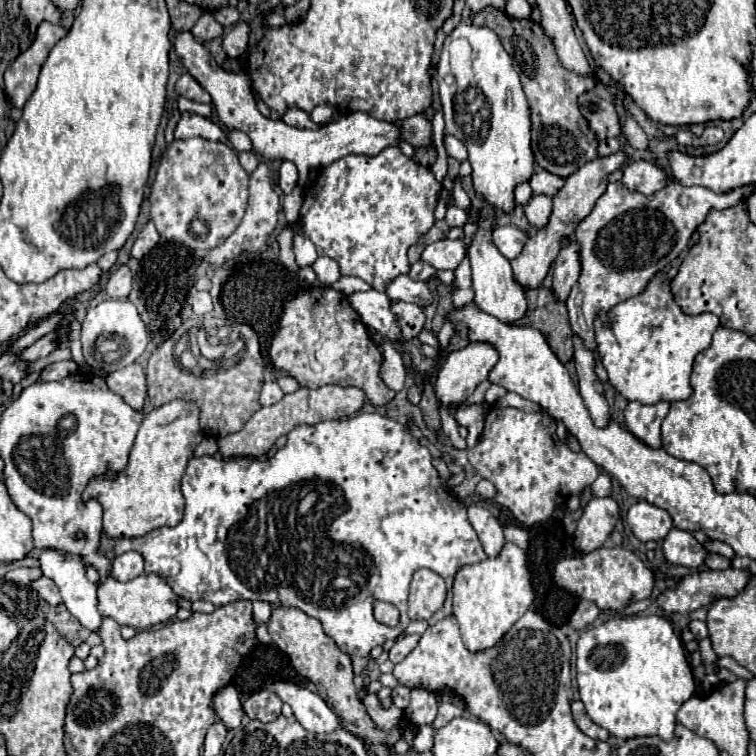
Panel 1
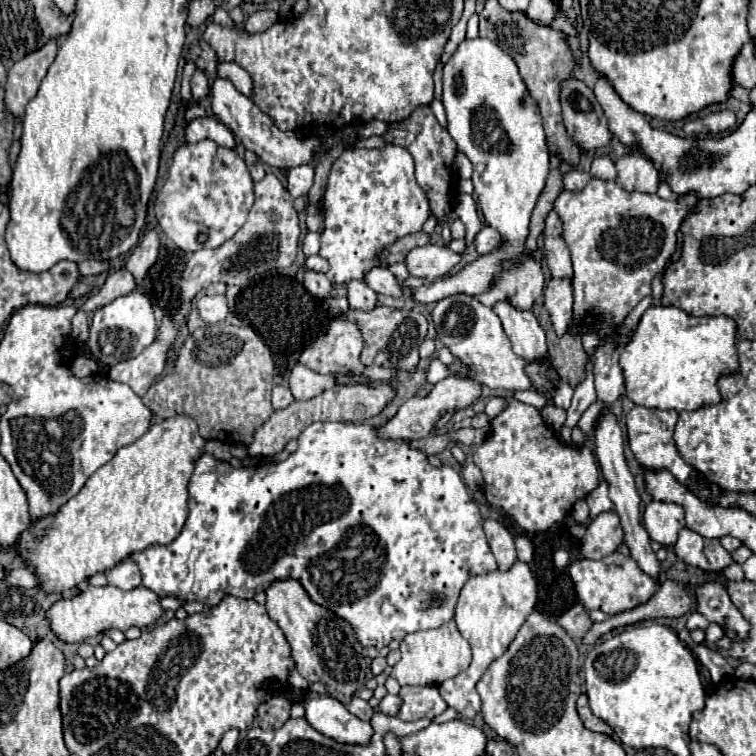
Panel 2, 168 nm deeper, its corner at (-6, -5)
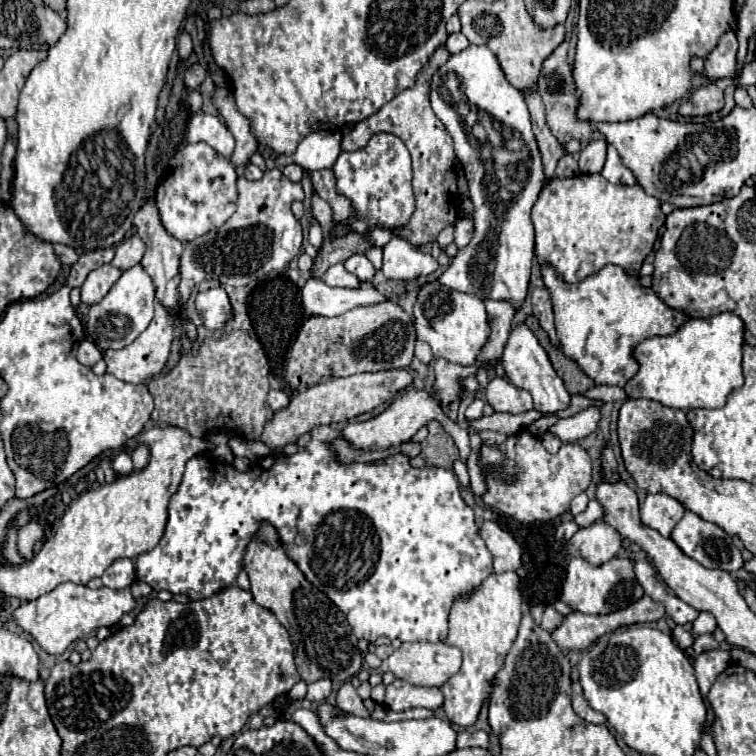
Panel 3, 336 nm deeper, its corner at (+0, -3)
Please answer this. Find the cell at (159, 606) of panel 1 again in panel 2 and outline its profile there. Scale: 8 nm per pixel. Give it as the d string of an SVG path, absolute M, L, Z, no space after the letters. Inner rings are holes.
M84 585L80 595L64 597L62 601L54 603L46 613L52 631L66 643L80 643L86 637L100 635L104 629L110 629L110 627L120 631L126 631L130 627L144 629L154 625L162 615L164 615L164 609L160 605L160 595L156 595L154 591L148 591L144 585L130 591L122 591L112 585L106 585L106 587Z

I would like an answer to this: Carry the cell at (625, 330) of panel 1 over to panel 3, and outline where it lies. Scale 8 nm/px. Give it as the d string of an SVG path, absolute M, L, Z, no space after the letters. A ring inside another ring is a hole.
M720 313L710 319L690 319L674 335L646 339L634 349L640 371L624 389L630 399L646 397L674 409L722 407L728 395L744 385L742 347L744 321L738 315Z

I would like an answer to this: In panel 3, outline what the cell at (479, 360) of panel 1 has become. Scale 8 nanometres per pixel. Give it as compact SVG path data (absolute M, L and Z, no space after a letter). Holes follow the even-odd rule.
M410 389L408 393L404 393L402 397L398 397L396 401L390 403L390 407L380 413L378 417L372 417L364 423L348 423L346 427L340 429L340 439L348 441L352 449L368 449L368 451L384 451L388 447L398 447L400 443L406 443L420 427L424 427L428 421L440 421L442 426L449 435L453 438L456 447L458 447L460 459L466 461L468 459L468 453L470 453L470 440L469 434L466 429L461 428L455 422L443 413L442 409L438 407L438 403L430 397L430 393L426 391L416 391L416 389Z

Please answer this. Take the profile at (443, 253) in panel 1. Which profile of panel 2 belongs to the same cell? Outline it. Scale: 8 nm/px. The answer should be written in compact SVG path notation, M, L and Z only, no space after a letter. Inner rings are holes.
M424 245L416 247L406 255L406 267L412 277L438 279L448 275L462 261L460 253L450 251L446 245Z

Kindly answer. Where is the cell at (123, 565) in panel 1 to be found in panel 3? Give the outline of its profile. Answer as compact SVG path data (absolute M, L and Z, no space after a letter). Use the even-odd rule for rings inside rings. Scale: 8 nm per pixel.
M118 559L114 561L102 575L102 583L110 589L124 589L130 587L132 581L136 579L134 563L132 559Z

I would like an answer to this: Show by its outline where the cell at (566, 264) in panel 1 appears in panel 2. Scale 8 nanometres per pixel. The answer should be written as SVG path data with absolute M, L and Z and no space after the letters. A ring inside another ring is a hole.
M552 279L544 291L556 335L564 335L572 323L572 279Z

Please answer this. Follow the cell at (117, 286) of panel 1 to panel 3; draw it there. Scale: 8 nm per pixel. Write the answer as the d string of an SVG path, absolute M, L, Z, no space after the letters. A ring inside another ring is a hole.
M102 265L88 273L84 285L82 285L82 303L94 305L102 301L102 297L110 291L110 287L118 281L122 271L114 265Z

